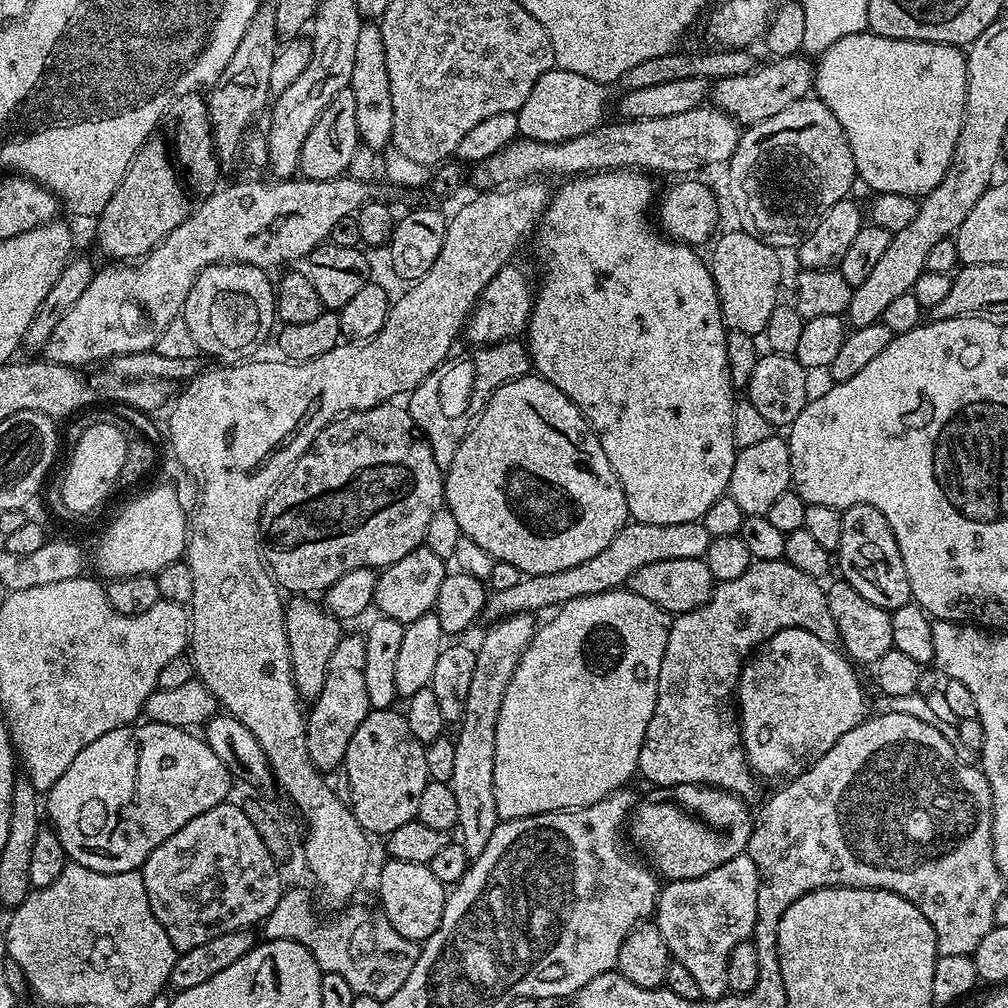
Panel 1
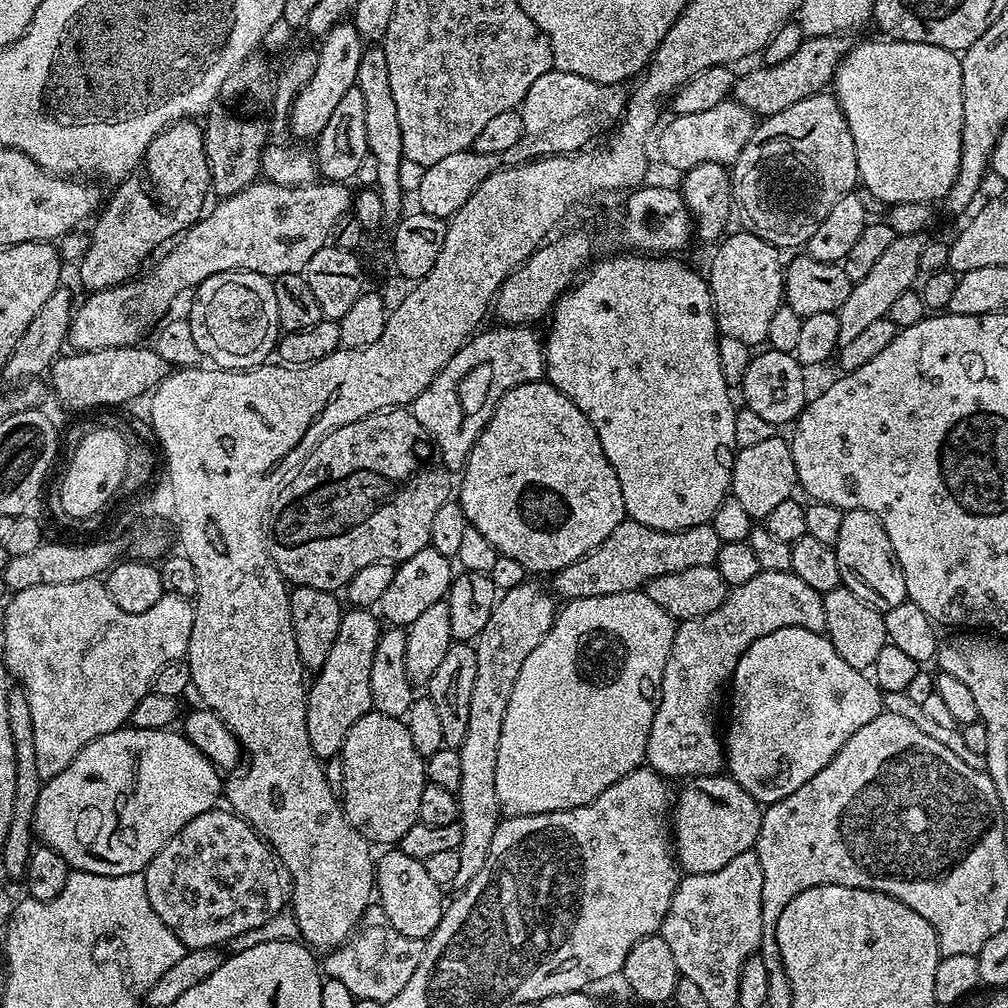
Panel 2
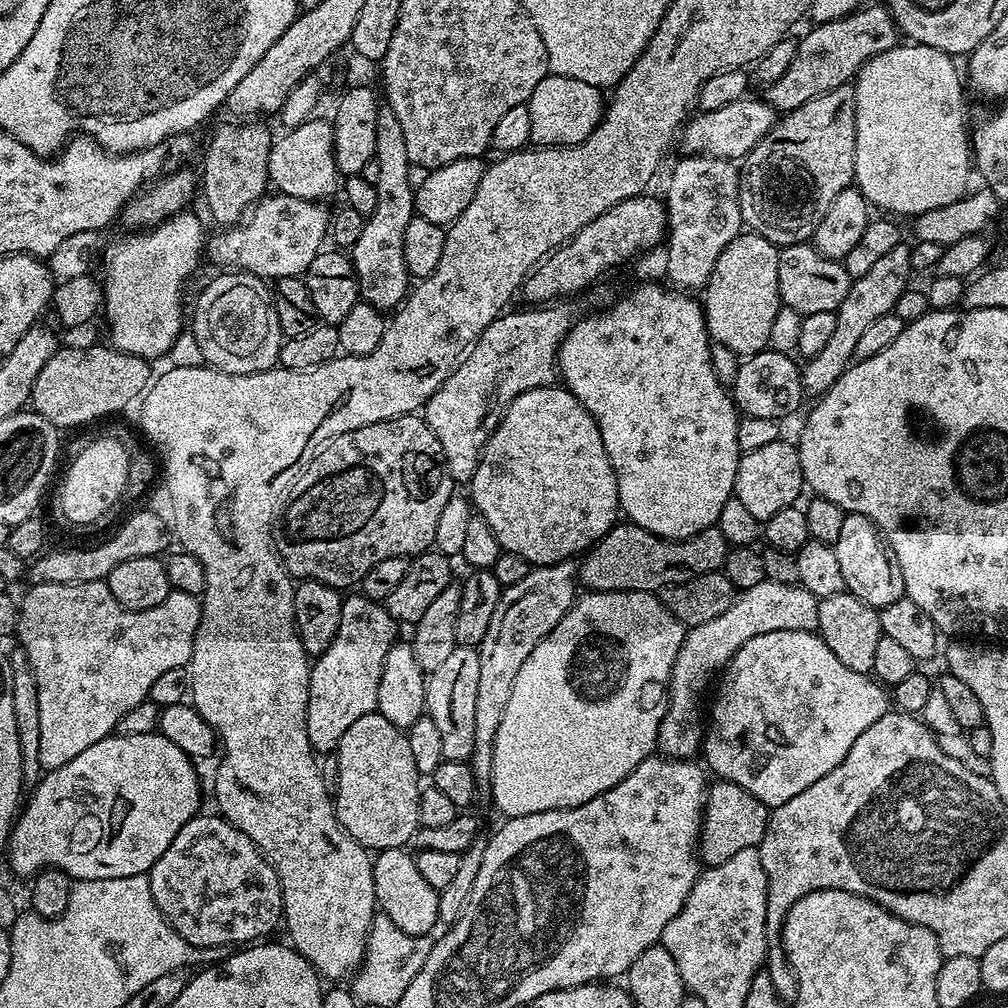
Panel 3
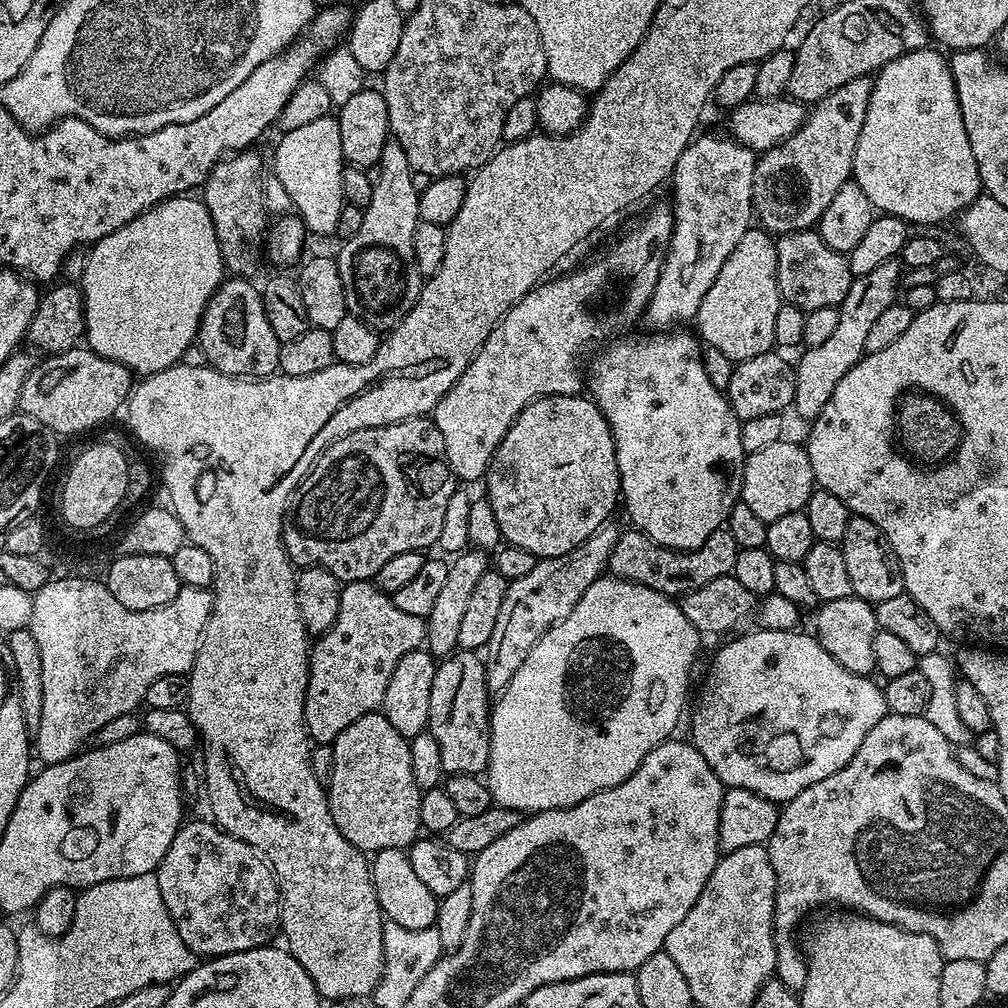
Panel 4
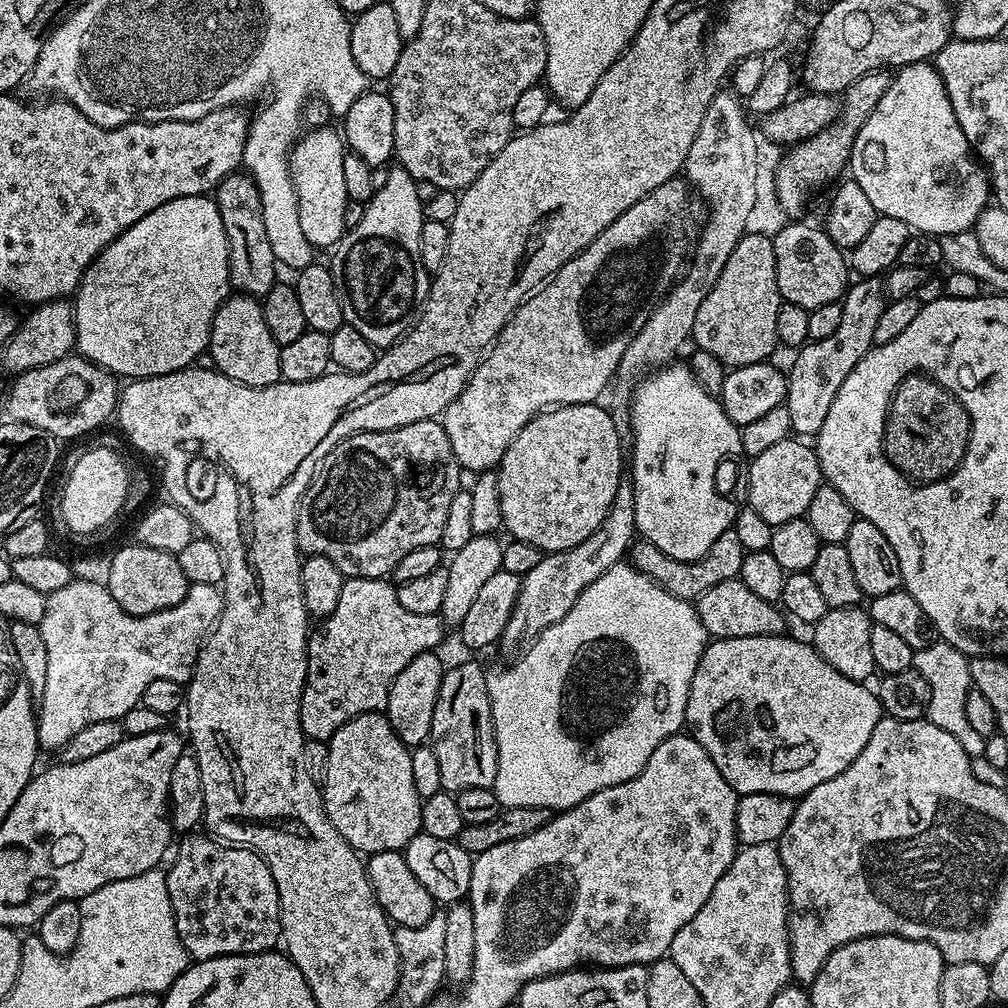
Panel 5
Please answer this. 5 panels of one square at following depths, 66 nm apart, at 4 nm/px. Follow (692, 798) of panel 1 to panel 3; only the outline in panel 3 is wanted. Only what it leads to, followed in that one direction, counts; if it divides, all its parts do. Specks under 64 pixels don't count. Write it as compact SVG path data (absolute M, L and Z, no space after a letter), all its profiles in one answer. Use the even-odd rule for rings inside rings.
M717 779L709 787L708 799L704 801L704 823L700 825L698 841L699 859L708 866L721 864L726 862L726 858L734 858L738 850L757 847L766 834L769 811L769 805L742 790L742 786Z

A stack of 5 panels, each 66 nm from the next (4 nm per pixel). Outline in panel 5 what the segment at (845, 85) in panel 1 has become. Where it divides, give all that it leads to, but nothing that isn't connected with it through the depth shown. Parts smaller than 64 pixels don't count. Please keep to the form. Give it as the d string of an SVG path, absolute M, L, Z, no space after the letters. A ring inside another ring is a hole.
M932 62L907 64L889 79L886 94L878 98L878 106L854 138L850 176L862 186L877 214L899 218L913 233L925 236L939 238L975 229L976 219L990 204L990 177L970 151L966 134L954 118L944 80Z

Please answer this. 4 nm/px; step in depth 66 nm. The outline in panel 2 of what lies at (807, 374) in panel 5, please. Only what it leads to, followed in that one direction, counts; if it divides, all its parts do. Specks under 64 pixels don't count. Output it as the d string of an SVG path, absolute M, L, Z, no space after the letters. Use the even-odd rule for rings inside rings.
M923 235L896 236L890 247L882 253L882 258L872 269L867 272L866 278L855 281L850 290L850 298L842 302L838 313L838 342L840 345L851 342L873 322L885 319L890 306L901 294L906 294L913 287L912 284L921 275L920 263L922 262L922 250L926 243Z

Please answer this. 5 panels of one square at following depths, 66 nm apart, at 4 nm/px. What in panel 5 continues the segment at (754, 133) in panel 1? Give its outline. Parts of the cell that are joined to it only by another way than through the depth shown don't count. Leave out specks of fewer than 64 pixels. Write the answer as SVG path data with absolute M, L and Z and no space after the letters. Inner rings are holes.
M884 70L858 78L858 82L854 82L843 92L838 118L816 136L801 140L785 151L788 153L781 158L780 165L776 168L776 200L788 218L803 217L800 215L807 210L808 199L812 192L819 190L820 183L823 180L835 181L841 175L839 172L849 167L854 138L858 138L858 130L862 130L866 118L870 118L870 114L878 106L878 98L886 94L889 79L889 73Z

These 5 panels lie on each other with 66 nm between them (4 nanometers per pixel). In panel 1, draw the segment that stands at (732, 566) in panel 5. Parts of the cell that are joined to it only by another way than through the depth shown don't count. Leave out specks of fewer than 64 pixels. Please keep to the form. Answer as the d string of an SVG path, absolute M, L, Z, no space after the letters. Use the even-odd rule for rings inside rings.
M699 520L673 524L629 522L610 542L610 546L594 554L594 558L586 558L586 562L578 562L578 566L570 566L570 570L554 570L554 574L524 576L510 590L492 592L488 598L486 616L490 618L489 621L495 622L519 612L536 614L539 613L539 608L555 610L574 598L615 592L623 589L629 578L638 570L642 570L642 566L650 566L650 562L666 562L670 558L703 558L711 541L712 536L706 534L706 526Z

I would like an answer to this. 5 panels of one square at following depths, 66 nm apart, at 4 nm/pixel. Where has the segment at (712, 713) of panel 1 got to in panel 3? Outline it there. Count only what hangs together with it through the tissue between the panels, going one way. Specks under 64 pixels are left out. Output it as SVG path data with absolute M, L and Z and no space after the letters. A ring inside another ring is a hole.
M765 578L758 586L743 589L732 601L730 610L712 618L710 622L693 624L685 631L684 641L678 650L678 658L674 662L672 677L668 683L668 709L662 718L662 726L658 730L656 747L665 757L674 760L692 760L701 751L706 731L705 721L700 721L700 699L708 688L708 683L715 681L727 668L728 662L750 642L750 638L758 638L758 634L770 634L774 630L802 630L803 632L816 632L818 622L818 606L820 601L810 590L801 588L799 584L783 584Z

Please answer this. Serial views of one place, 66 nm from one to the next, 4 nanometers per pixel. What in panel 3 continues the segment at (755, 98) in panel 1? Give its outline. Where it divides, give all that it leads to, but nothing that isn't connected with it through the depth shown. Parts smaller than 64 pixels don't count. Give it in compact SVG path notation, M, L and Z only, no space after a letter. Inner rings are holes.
M883 3L871 4L856 9L849 16L816 24L807 36L799 40L794 62L790 62L786 74L763 89L762 96L768 105L780 114L793 112L798 106L810 102L810 98L818 98L818 94L826 94L849 83L867 60L895 48L898 29L892 15Z

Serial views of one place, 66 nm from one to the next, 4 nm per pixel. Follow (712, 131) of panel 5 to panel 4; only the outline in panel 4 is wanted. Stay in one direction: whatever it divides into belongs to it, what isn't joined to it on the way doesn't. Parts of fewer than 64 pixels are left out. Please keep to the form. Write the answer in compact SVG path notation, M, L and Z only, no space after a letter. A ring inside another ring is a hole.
M697 135L674 166L672 184L672 240L654 294L642 317L652 330L672 330L695 321L702 298L714 286L718 270L730 258L742 234L754 224L752 195L757 153L743 148L731 135Z

